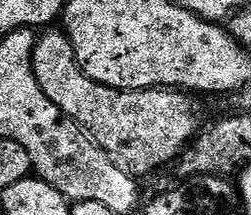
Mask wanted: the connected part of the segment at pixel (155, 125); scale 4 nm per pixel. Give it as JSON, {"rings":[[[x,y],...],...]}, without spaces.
{"rings":[[[48,29],[34,45],[34,75],[42,93],[79,123],[127,175],[152,175],[167,163],[175,164],[201,130],[196,111],[187,94],[179,89],[119,91],[95,83],[78,65],[68,36],[60,29]]]}

